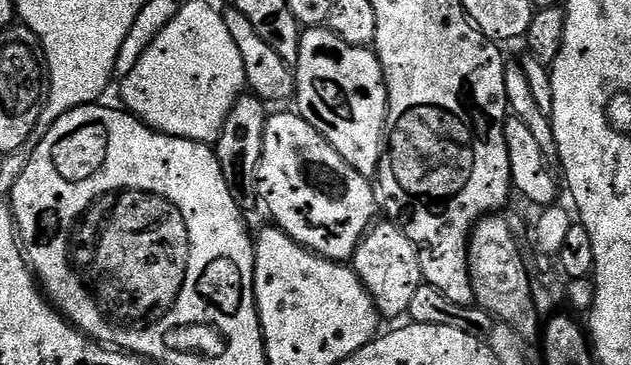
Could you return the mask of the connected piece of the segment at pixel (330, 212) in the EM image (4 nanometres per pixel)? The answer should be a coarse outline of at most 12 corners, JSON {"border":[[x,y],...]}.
{"border":[[297,113],[268,114],[257,189],[274,226],[354,260],[377,191]]}

